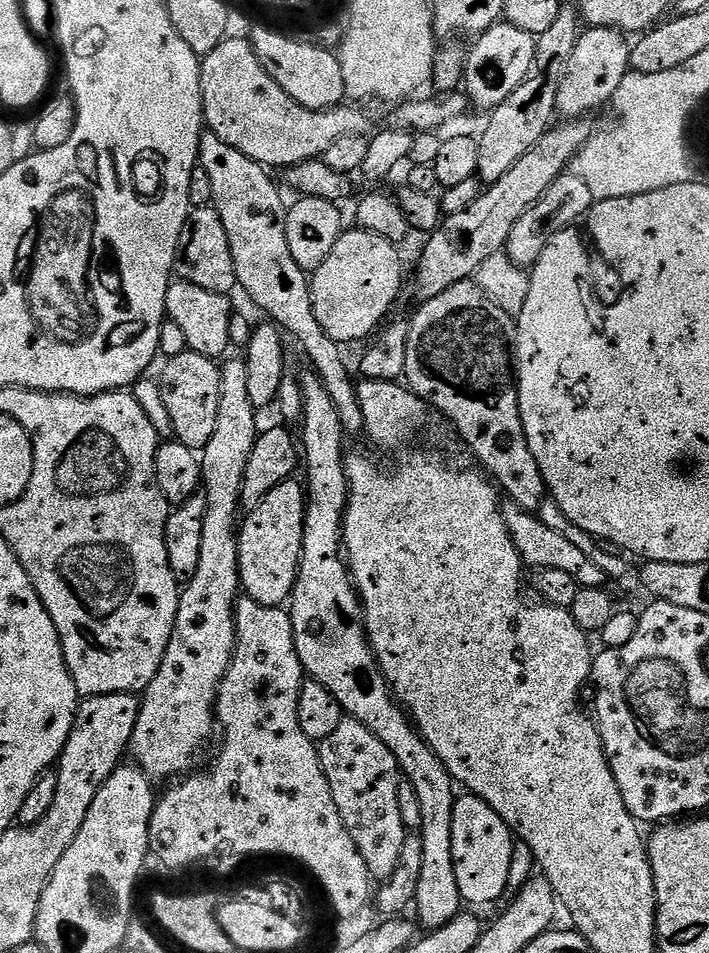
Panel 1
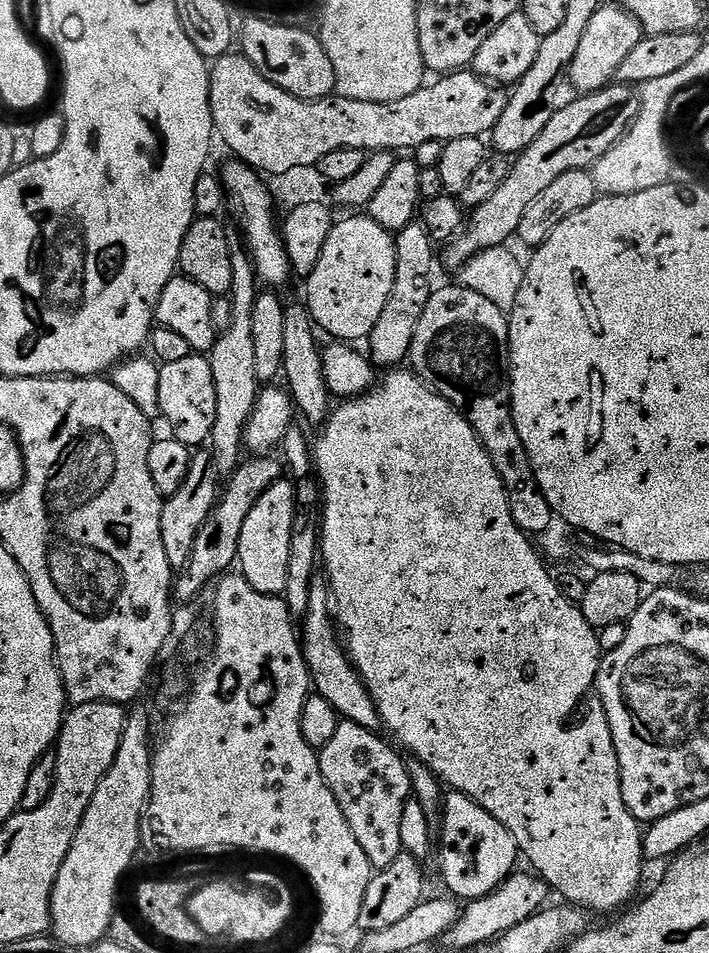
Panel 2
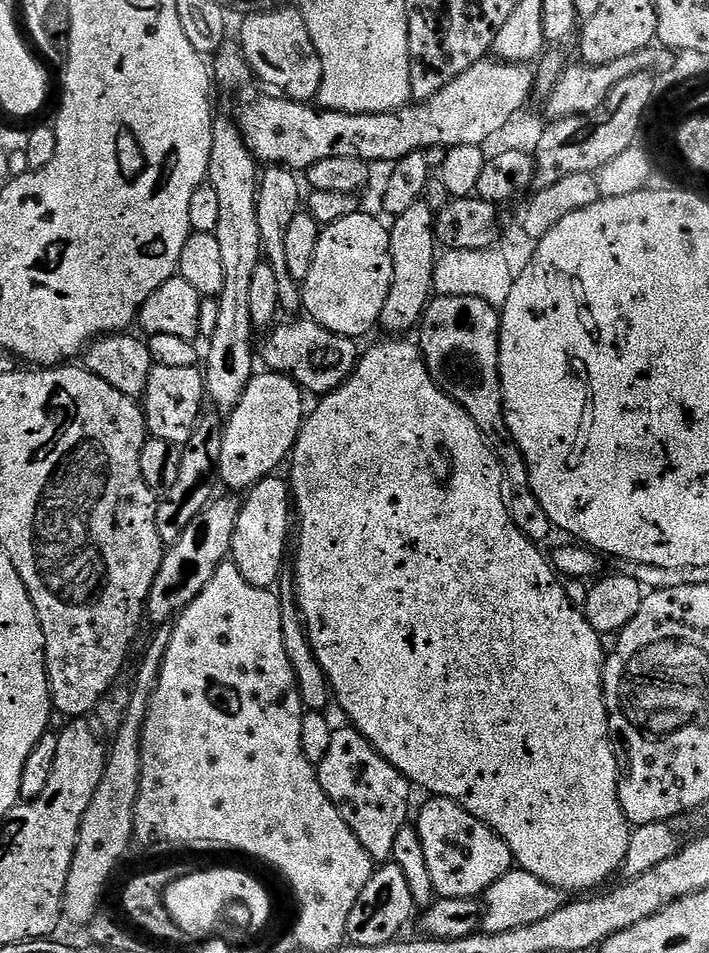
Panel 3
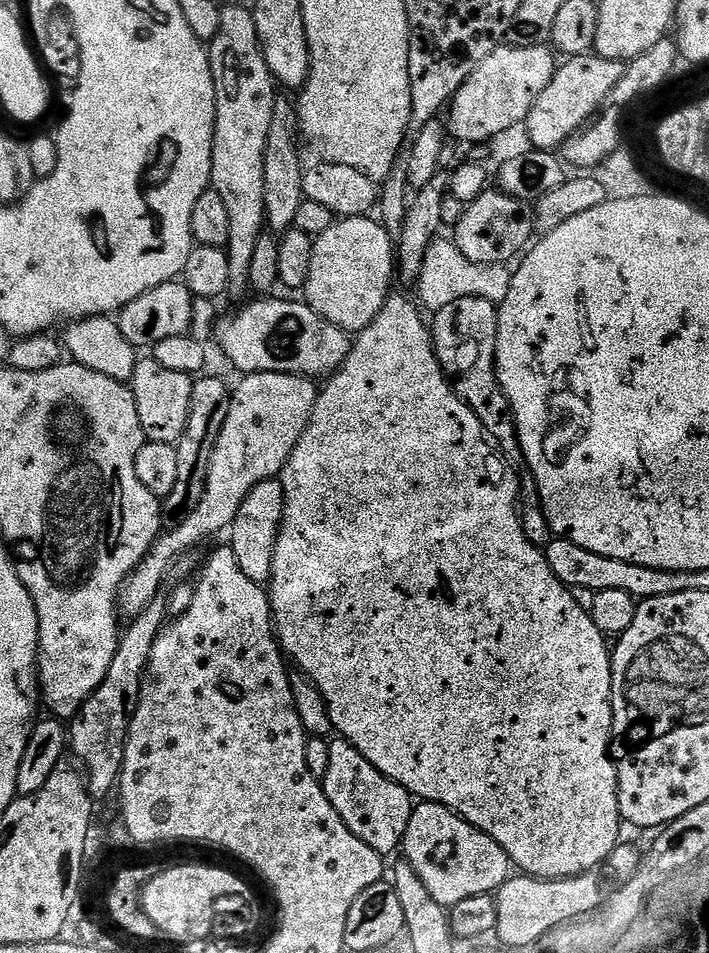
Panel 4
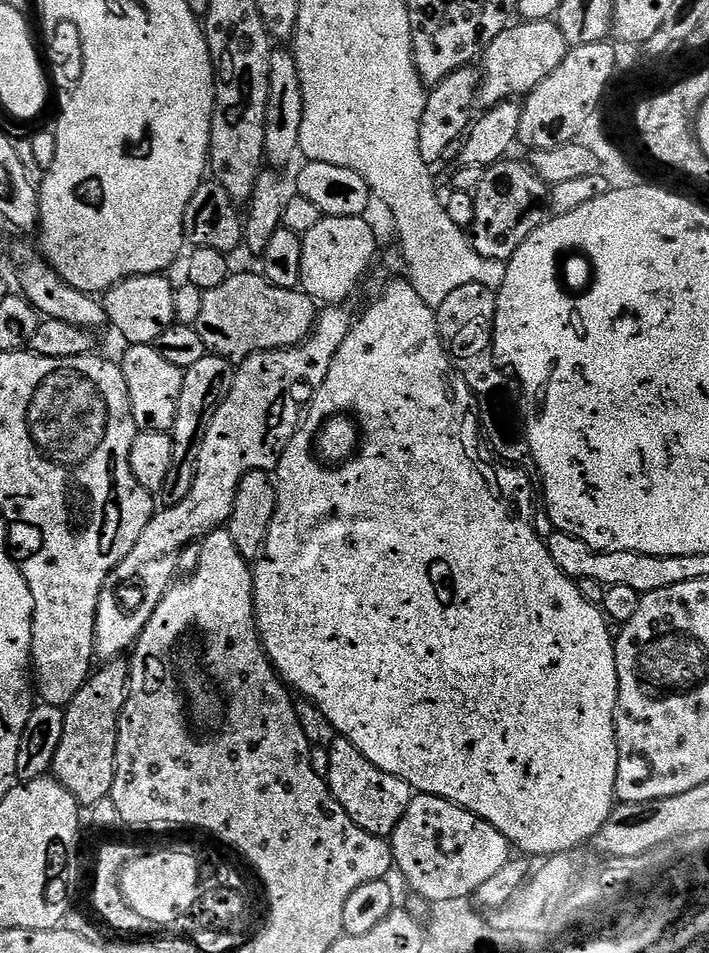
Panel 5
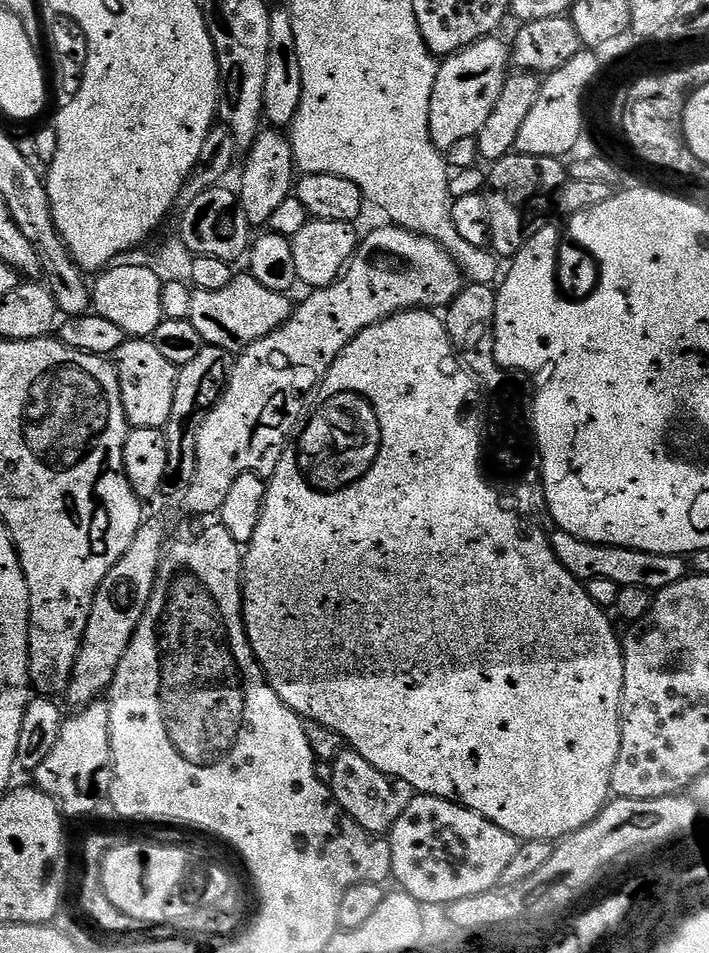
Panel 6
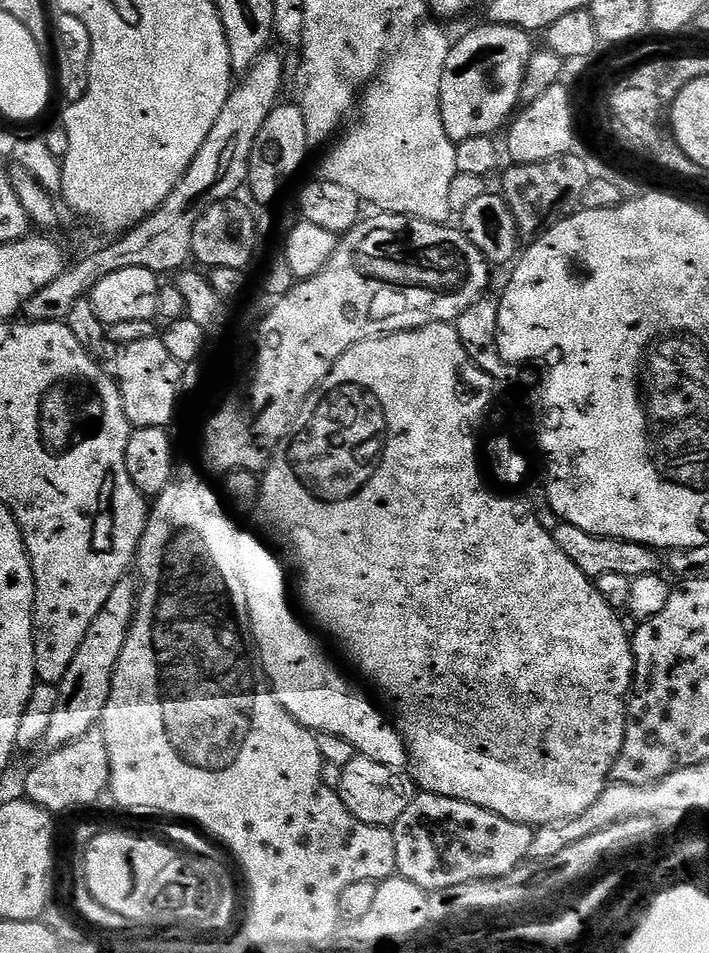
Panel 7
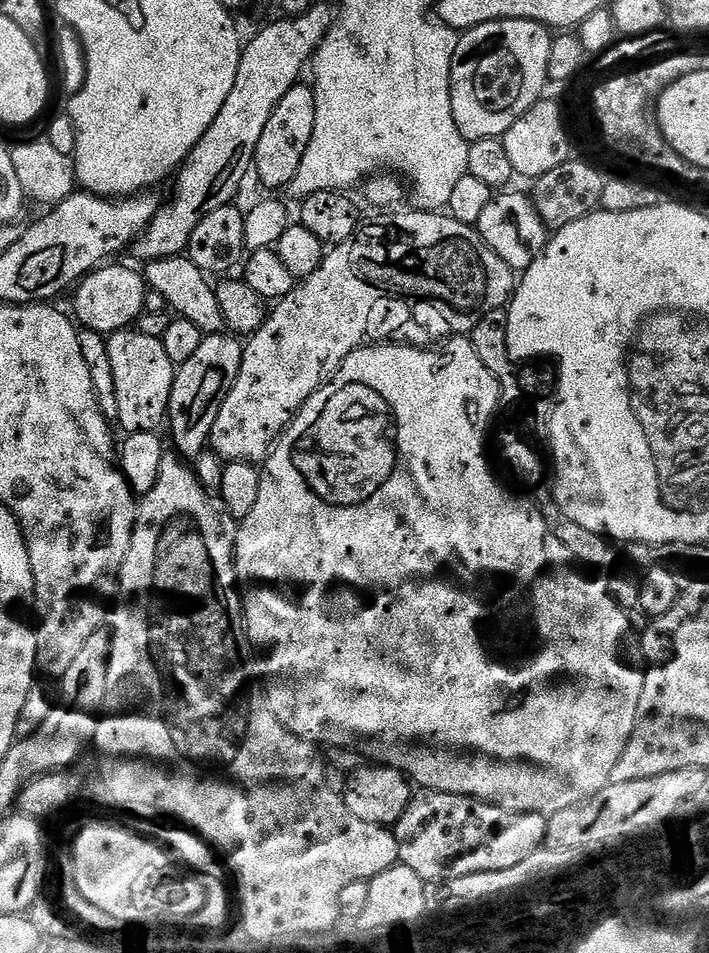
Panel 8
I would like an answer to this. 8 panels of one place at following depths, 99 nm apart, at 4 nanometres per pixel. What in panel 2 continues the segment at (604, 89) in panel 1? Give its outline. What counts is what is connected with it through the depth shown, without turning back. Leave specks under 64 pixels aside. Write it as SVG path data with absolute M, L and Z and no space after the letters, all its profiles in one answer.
M605 3L594 14L594 18L590 18L586 31L582 33L582 42L574 53L574 62L570 62L568 67L567 79L570 84L572 80L577 93L600 92L609 87L616 80L618 66L622 66L622 61L645 37L640 23L627 10L612 4Z

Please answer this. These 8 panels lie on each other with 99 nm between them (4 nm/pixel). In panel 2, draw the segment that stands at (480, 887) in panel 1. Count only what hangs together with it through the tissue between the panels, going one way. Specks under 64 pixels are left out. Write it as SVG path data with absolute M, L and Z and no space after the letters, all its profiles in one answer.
M449 791L443 797L442 815L438 820L438 856L439 852L440 876L449 888L447 891L460 902L490 894L503 880L513 875L517 867L518 849L510 830L506 830L494 814L482 810L482 806L478 806L478 802L470 799L465 792Z

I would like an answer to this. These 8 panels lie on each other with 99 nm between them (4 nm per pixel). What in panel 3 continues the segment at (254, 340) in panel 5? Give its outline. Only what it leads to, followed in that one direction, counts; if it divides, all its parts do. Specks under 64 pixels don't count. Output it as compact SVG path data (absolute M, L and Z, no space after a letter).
M292 318L288 320L289 324L277 323L275 327L267 333L269 335L264 340L264 356L262 352L262 360L264 360L269 369L273 372L281 374L287 373L291 376L305 393L320 392L319 394L327 394L333 392L334 389L342 387L344 383L352 377L352 372L356 369L357 361L354 357L357 355L357 341L350 336L339 336L330 330L326 330L321 324L317 324L311 318Z

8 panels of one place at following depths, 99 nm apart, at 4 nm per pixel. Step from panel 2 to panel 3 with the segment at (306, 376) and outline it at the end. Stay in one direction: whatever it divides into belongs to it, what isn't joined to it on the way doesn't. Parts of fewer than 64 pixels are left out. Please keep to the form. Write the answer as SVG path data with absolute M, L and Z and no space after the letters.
M268 166L263 169L260 178L260 192L256 195L256 205L258 206L258 230L262 230L262 242L266 253L267 263L271 264L279 287L279 304L281 311L288 316L299 315L303 311L304 296L301 283L296 281L290 274L290 265L286 257L286 230L290 227L290 222L302 210L302 196L300 200L300 180L295 171L283 166Z

